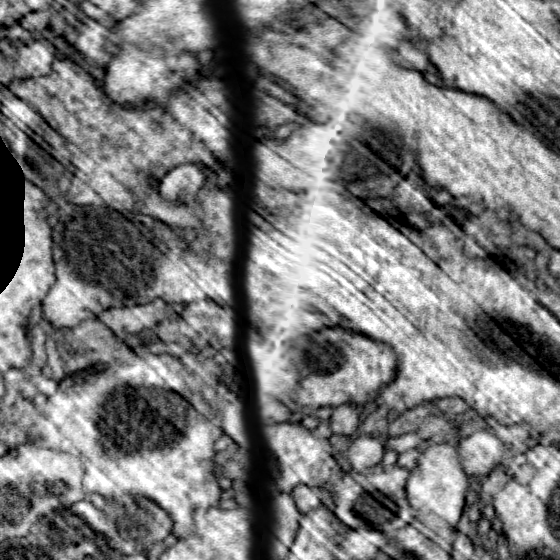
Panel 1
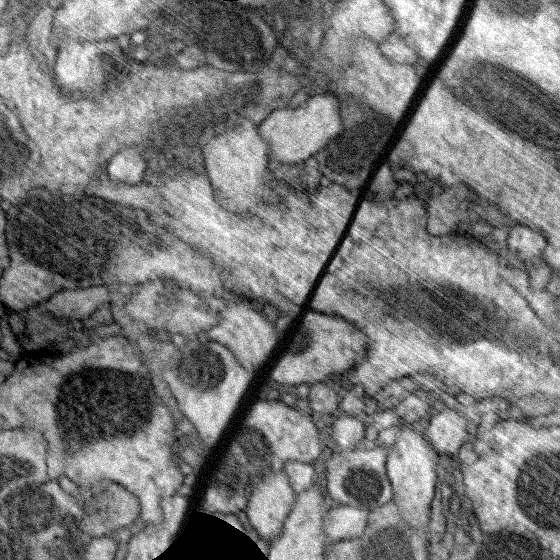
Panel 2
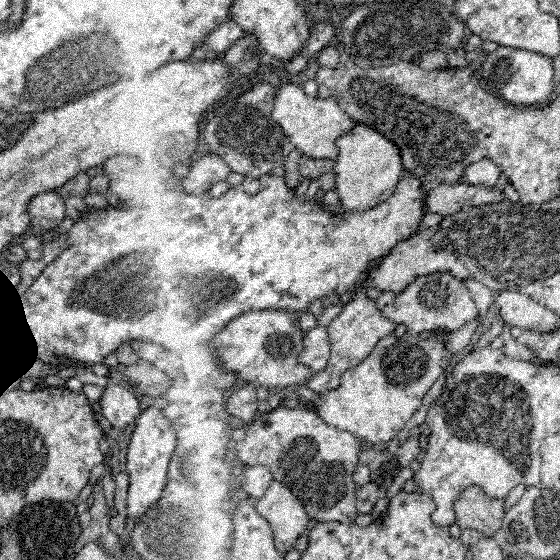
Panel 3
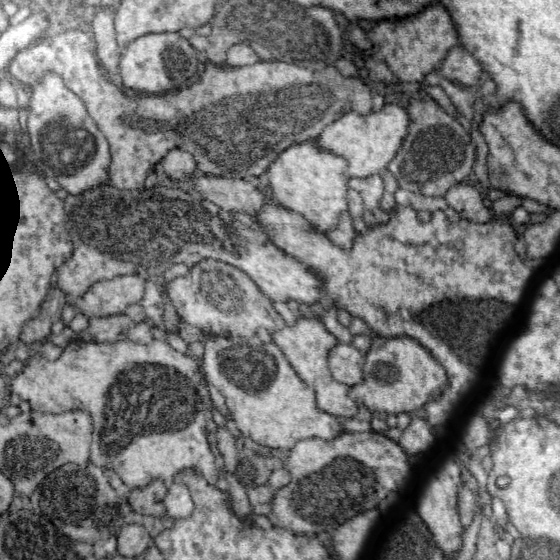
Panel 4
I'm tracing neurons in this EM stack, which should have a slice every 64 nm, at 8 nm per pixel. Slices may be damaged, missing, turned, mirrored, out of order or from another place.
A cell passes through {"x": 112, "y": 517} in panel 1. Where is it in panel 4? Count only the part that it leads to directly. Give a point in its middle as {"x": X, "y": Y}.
{"x": 148, "y": 501}

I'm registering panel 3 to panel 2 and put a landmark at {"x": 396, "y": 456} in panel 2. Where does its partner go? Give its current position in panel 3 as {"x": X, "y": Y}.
{"x": 166, "y": 431}

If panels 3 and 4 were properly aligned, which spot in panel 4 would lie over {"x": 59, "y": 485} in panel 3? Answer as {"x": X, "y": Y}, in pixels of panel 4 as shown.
{"x": 531, "y": 516}

